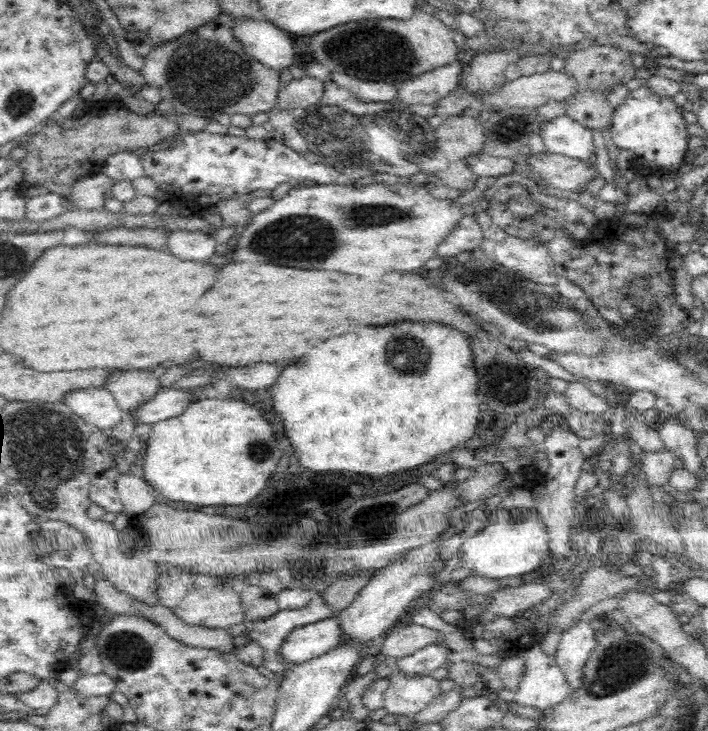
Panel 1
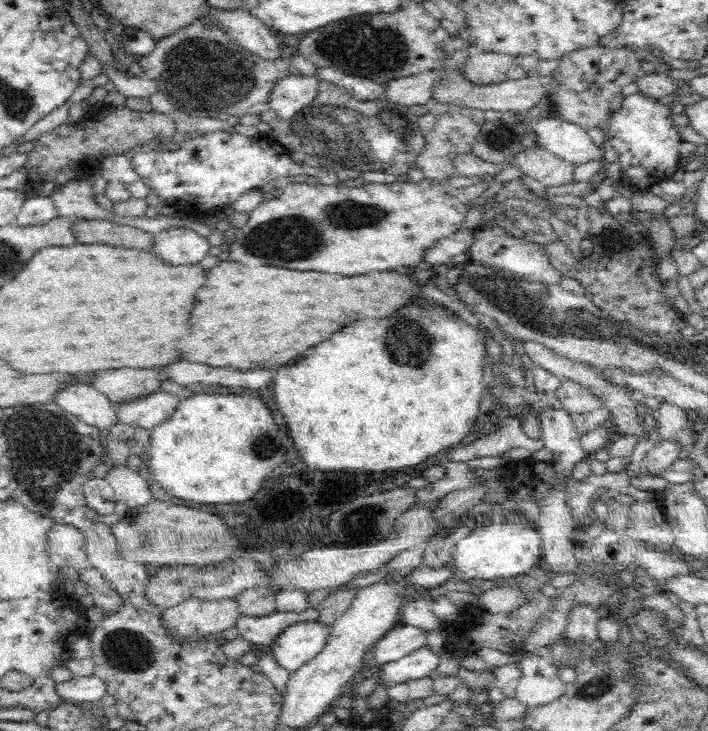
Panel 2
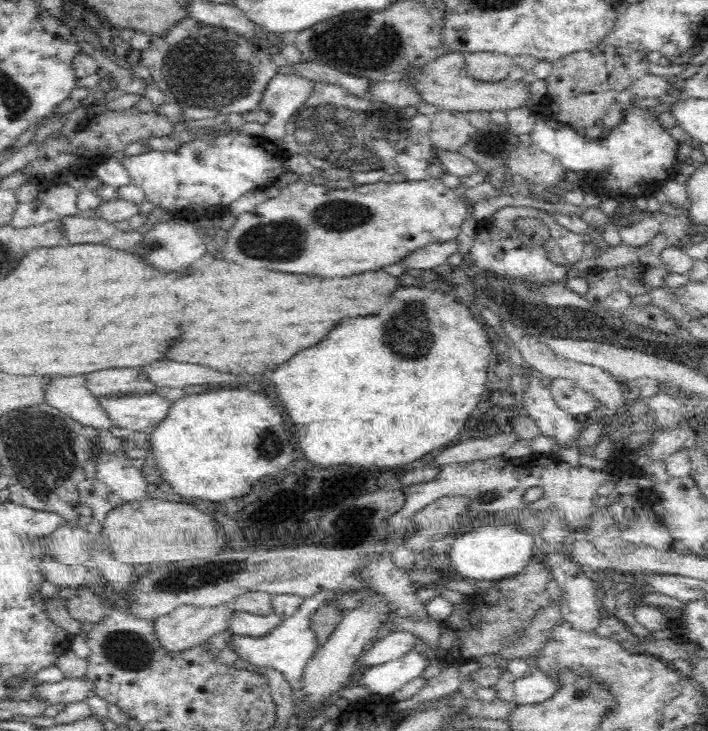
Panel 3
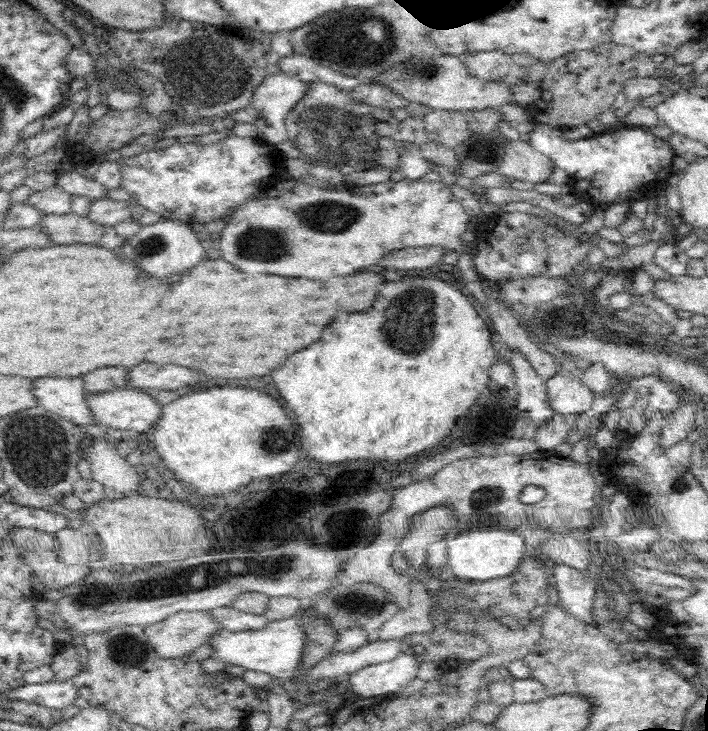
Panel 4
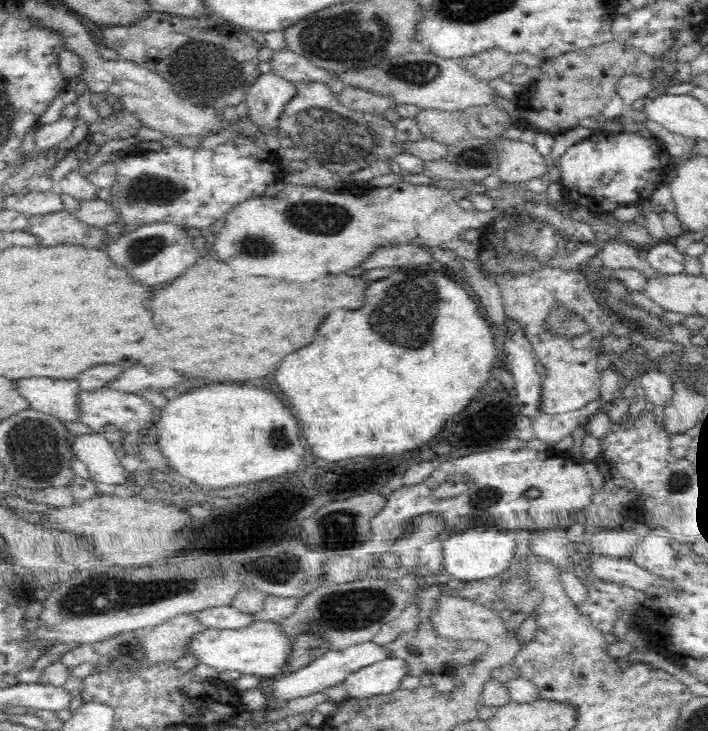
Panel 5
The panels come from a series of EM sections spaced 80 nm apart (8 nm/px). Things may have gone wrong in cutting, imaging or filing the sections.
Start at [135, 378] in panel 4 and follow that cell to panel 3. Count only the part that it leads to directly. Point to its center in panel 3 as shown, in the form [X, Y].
[173, 375]

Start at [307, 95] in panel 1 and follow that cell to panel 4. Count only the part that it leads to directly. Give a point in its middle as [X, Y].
[278, 93]

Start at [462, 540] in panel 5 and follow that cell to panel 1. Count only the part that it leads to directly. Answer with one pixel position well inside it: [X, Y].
[500, 551]

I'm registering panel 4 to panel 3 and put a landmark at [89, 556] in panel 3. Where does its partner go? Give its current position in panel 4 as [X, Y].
[89, 556]

